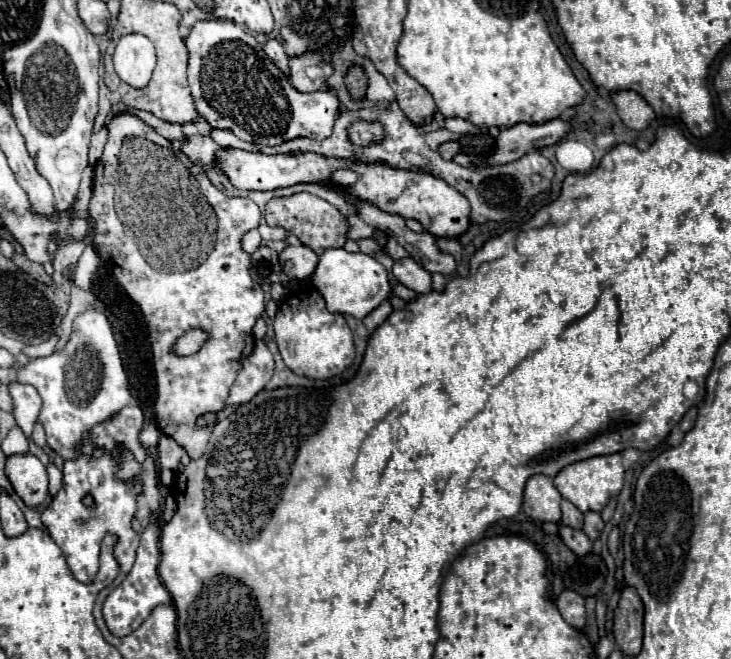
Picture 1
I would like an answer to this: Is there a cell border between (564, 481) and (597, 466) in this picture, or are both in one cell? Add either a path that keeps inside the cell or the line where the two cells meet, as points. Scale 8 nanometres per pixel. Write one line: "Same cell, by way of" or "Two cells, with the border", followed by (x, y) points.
Same cell, by way of (562, 478), (583, 472)

